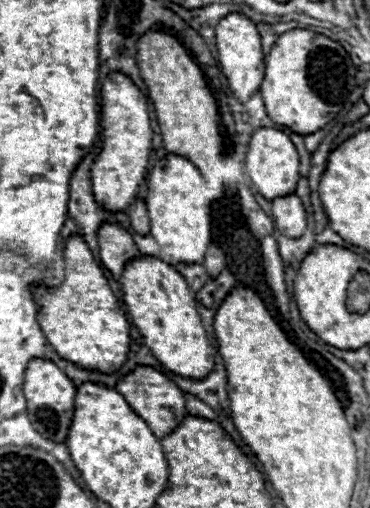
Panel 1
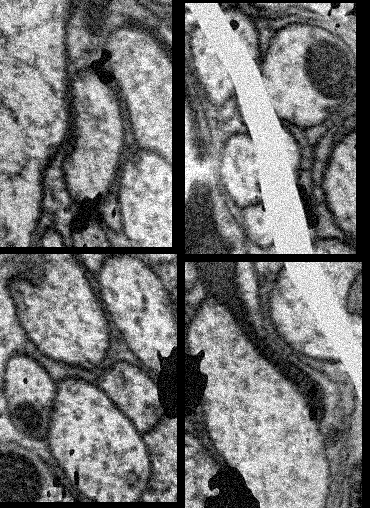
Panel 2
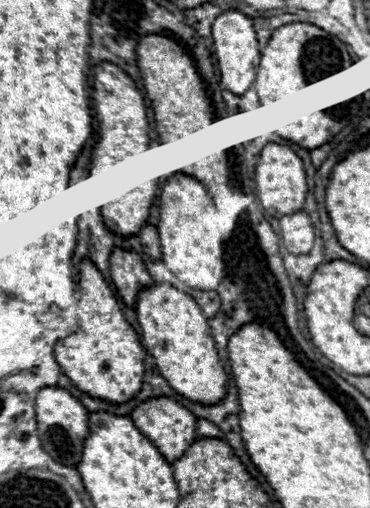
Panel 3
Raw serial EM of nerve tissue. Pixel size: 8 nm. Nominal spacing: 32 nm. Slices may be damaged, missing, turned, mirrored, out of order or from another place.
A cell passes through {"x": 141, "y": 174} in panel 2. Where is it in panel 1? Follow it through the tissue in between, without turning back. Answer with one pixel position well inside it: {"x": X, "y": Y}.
{"x": 179, "y": 206}

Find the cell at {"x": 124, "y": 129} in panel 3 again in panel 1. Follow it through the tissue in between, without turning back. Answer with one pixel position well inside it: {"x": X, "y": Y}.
{"x": 120, "y": 169}

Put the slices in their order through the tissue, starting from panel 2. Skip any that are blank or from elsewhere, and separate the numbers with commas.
2, 1, 3

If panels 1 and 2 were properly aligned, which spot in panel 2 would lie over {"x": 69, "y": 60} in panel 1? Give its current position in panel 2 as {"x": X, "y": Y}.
{"x": 37, "y": 62}

